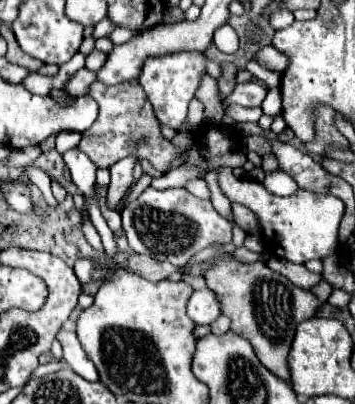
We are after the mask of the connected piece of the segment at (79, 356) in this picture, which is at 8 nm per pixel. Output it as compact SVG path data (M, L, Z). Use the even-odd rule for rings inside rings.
M61 329L57 333L57 341L63 347L63 359L67 361L69 369L73 369L77 375L81 375L87 381L99 381L99 373L97 373L93 361L87 359L87 355L81 349L81 343L73 331Z

